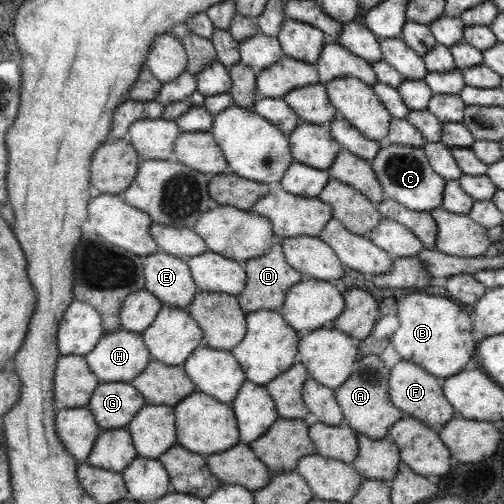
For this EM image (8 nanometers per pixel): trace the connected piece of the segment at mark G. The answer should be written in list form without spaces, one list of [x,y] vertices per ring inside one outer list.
[[[99,382],[86,406],[104,431],[125,428],[143,405],[143,397],[129,383]]]

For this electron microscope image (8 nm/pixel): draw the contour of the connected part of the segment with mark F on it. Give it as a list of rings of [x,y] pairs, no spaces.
[[[405,360],[397,362],[389,370],[389,386],[387,388],[389,388],[389,392],[387,392],[389,400],[395,408],[399,408],[409,417],[425,422],[427,426],[439,426],[441,428],[453,416],[453,408],[445,400],[441,386],[437,384],[437,378],[427,374],[417,364],[411,364],[411,362],[405,362]]]

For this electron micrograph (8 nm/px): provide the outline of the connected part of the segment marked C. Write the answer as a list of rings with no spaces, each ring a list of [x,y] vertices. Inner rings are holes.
[[[382,143],[377,154],[373,157],[371,165],[372,172],[376,175],[377,181],[382,188],[383,199],[396,200],[412,211],[430,211],[441,206],[446,180],[433,172],[422,148]]]

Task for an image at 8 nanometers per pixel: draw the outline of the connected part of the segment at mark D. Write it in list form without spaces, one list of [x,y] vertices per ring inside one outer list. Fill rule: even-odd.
[[[279,243],[273,244],[271,249],[263,256],[246,260],[241,264],[247,278],[243,290],[235,297],[237,297],[239,306],[246,313],[255,312],[259,309],[275,311],[283,304],[288,288],[293,284],[297,284],[303,278],[300,272],[287,264]]]

